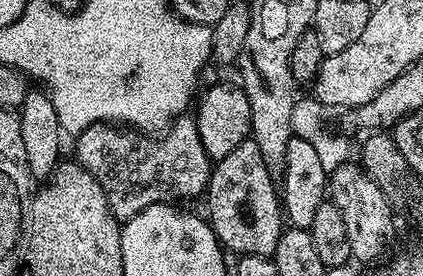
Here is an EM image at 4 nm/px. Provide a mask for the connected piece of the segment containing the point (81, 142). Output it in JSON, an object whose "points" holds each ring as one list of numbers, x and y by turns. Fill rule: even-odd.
{"points":[[191,115,175,118,162,136,148,135,138,129,120,127,115,123,100,123,90,125,84,133,78,134,74,141,74,160,78,161,81,167,85,167,85,171,89,171,89,175,93,175,97,183,101,183,101,191,105,191,105,199,109,199,109,207,120,223,145,211,145,207,164,203,187,203,183,201,189,200,190,197,202,198,207,192,207,184,211,181,213,162,205,147,201,147,201,135,197,131,195,118]]}

